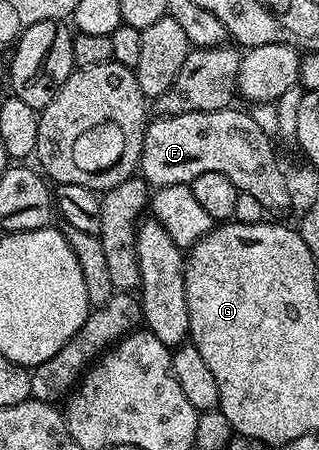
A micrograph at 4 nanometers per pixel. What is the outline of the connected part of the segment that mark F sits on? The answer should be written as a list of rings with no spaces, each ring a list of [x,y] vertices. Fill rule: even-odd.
[[[230,106],[214,112],[188,112],[174,116],[158,115],[157,120],[150,119],[145,126],[145,137],[141,147],[140,175],[146,184],[162,188],[172,184],[189,184],[199,174],[214,172],[227,174],[235,182],[238,192],[251,194],[265,208],[266,213],[286,211],[290,207],[287,192],[286,169],[281,169],[277,156],[273,153],[270,133],[264,132],[248,111],[240,112],[237,106]]]

